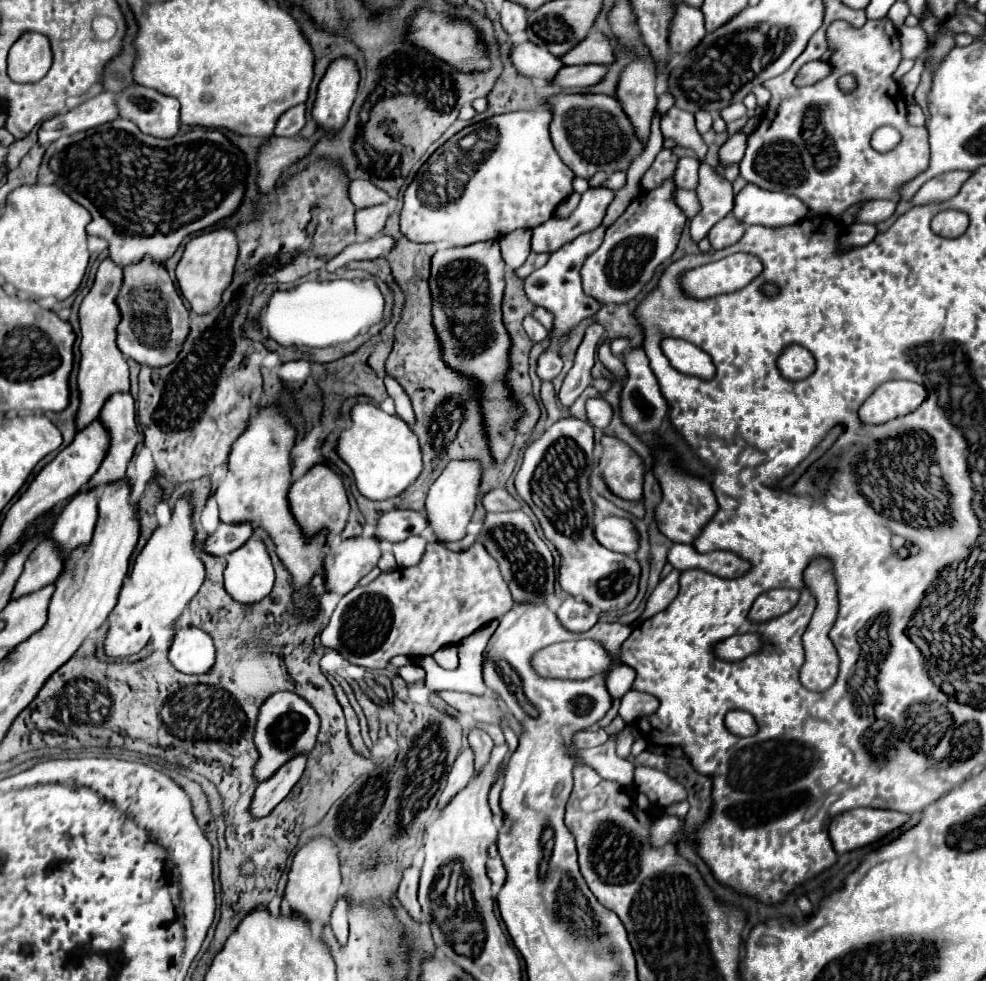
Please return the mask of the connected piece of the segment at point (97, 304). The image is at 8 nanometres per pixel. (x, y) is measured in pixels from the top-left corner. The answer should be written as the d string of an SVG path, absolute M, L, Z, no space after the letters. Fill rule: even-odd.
M105 258L97 270L93 288L83 298L79 306L81 322L81 364L77 374L77 384L81 392L81 408L77 414L77 428L85 428L99 416L103 402L113 392L129 390L129 368L125 356L117 348L117 326L121 322L121 310L117 306L117 294L123 286L123 268L117 266L111 258Z

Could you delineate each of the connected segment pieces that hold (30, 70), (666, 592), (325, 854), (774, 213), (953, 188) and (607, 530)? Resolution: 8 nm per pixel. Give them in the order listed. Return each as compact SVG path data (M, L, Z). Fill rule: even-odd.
M23 32L9 50L7 74L13 82L39 82L51 66L49 38L39 32Z
M673 570L667 578L663 578L663 580L659 582L659 586L657 586L657 588L653 590L653 594L649 596L647 606L645 606L645 612L641 614L639 622L651 618L653 614L657 614L657 612L661 612L661 610L665 610L665 608L673 602L673 598L677 596L677 592L679 592L679 572Z
M315 836L307 842L293 858L289 870L289 882L285 890L285 900L291 910L303 914L307 920L321 918L329 922L329 914L341 896L341 862L339 862L339 848L329 836Z
M747 184L735 196L733 216L745 224L761 224L761 226L789 226L807 214L807 206L789 194L769 192Z
M947 172L943 176L937 176L935 180L929 180L927 184L923 184L923 188L913 196L913 206L925 206L925 204L933 204L933 202L945 202L949 198L953 198L963 180L967 180L969 172Z
M609 516L595 524L595 538L613 552L623 552L627 556L639 550L639 532L627 518Z

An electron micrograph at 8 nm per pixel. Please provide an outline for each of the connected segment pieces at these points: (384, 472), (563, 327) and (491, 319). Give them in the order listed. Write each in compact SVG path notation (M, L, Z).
M357 404L351 410L353 424L341 434L337 452L351 466L359 492L369 500L399 496L423 470L423 452L415 432L399 418L385 414L373 404Z
M597 226L589 232L583 232L579 234L575 240L563 244L557 252L551 254L549 262L535 270L533 274L529 274L525 280L523 280L523 288L525 288L525 294L529 298L531 304L535 306L541 306L545 310L549 310L553 314L553 328L551 328L551 344L545 348L545 352L539 356L539 364L537 364L537 376L541 380L553 380L561 368L563 368L563 360L561 360L561 346L565 344L565 340L569 338L569 334L585 320L585 318L591 318L593 314L597 314L601 310L601 302L597 302L595 298L587 296L581 288L581 276L579 276L579 270L585 262L585 258L589 254L593 254L601 242L603 242L603 236L605 236L605 226Z
M515 230L501 242L477 242L461 248L443 248L433 256L431 266L431 296L435 302L433 316L435 328L439 328L439 340L447 346L447 364L463 368L463 372L475 372L479 380L495 384L503 372L507 372L507 332L503 332L501 320L501 296L503 296L503 268L505 264L517 270L529 256L531 230Z

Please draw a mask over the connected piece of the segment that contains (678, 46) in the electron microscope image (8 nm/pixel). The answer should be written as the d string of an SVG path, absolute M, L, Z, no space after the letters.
M679 2L679 12L675 12L675 20L671 26L669 48L675 54L685 54L691 48L695 48L703 36L705 36L705 28L703 28L701 10Z

